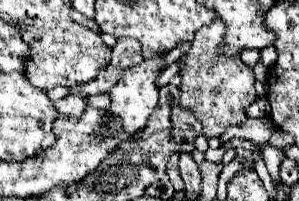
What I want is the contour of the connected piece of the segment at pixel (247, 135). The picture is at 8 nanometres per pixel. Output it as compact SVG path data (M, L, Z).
M247 119L243 125L237 125L237 127L229 127L221 139L227 141L227 139L233 139L233 137L241 137L241 139L249 139L253 143L257 143L259 147L267 147L269 145L269 129L267 129L267 123L263 119Z

